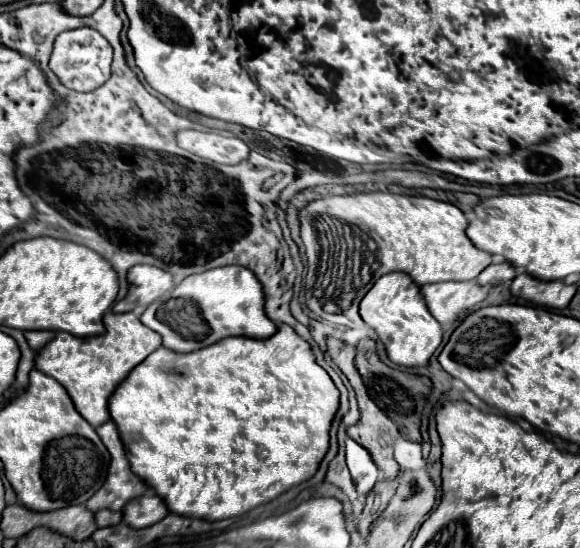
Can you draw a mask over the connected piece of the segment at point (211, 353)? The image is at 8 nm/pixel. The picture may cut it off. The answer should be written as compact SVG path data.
M278 325L278 331L268 339L228 337L192 353L176 353L166 347L156 349L152 355L146 357L144 363L134 367L130 375L118 385L118 389L108 399L108 411L120 431L122 443L128 449L128 461L130 461L132 473L136 473L166 503L170 513L176 513L182 517L206 519L206 521L220 521L228 517L238 517L262 503L268 503L276 499L280 493L288 491L290 487L308 481L316 473L322 457L328 451L328 431L338 411L338 397L340 393L336 385L332 383L330 375L316 363L310 345L302 337L298 337L292 327Z

